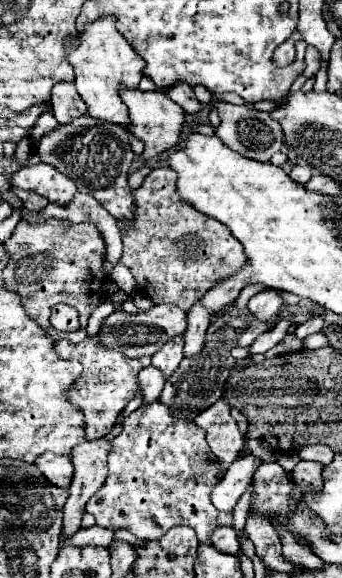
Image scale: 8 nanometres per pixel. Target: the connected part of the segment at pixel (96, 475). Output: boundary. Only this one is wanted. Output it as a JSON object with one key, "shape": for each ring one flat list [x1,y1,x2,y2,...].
{"shape":[[98,438,94,442,82,442,72,452,74,462,74,478,68,488,70,496,64,506,64,528,62,538,68,540,74,532,80,530,80,520,84,514,86,502,100,490,102,482,108,474,108,454,112,444,106,438]]}

